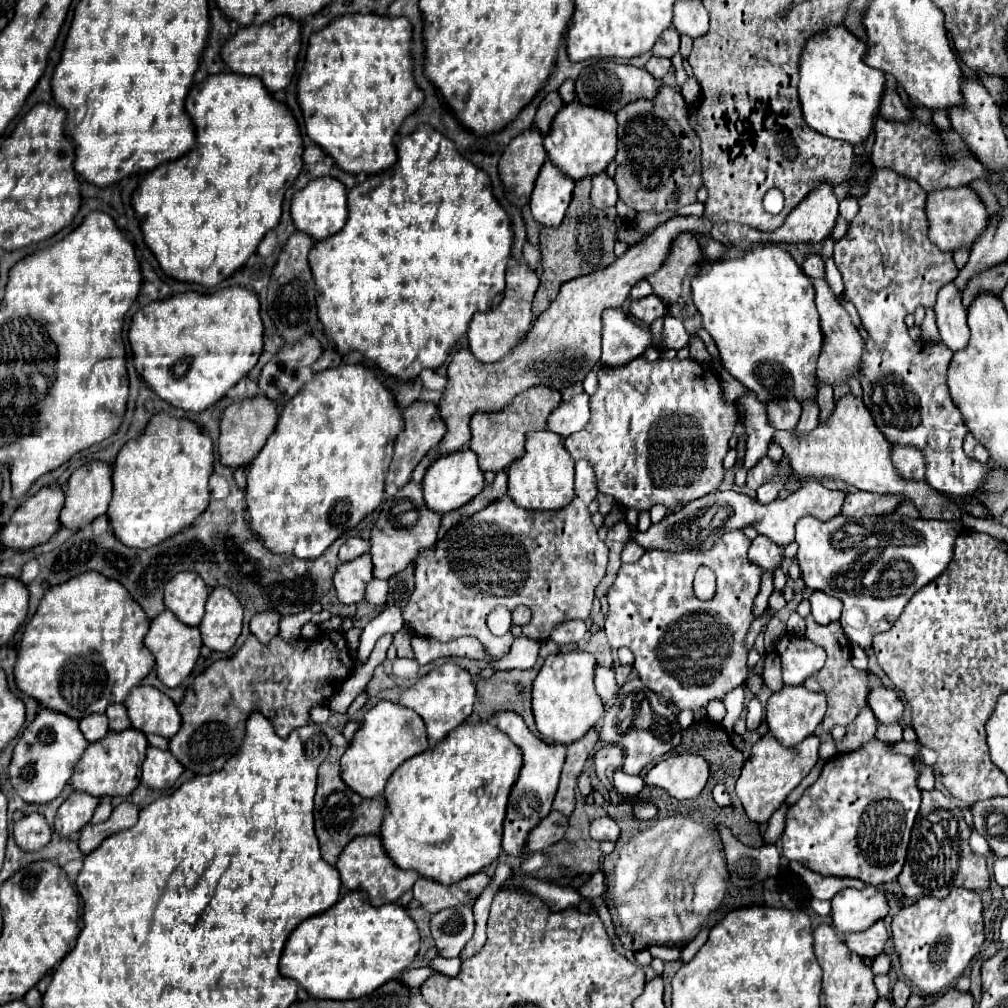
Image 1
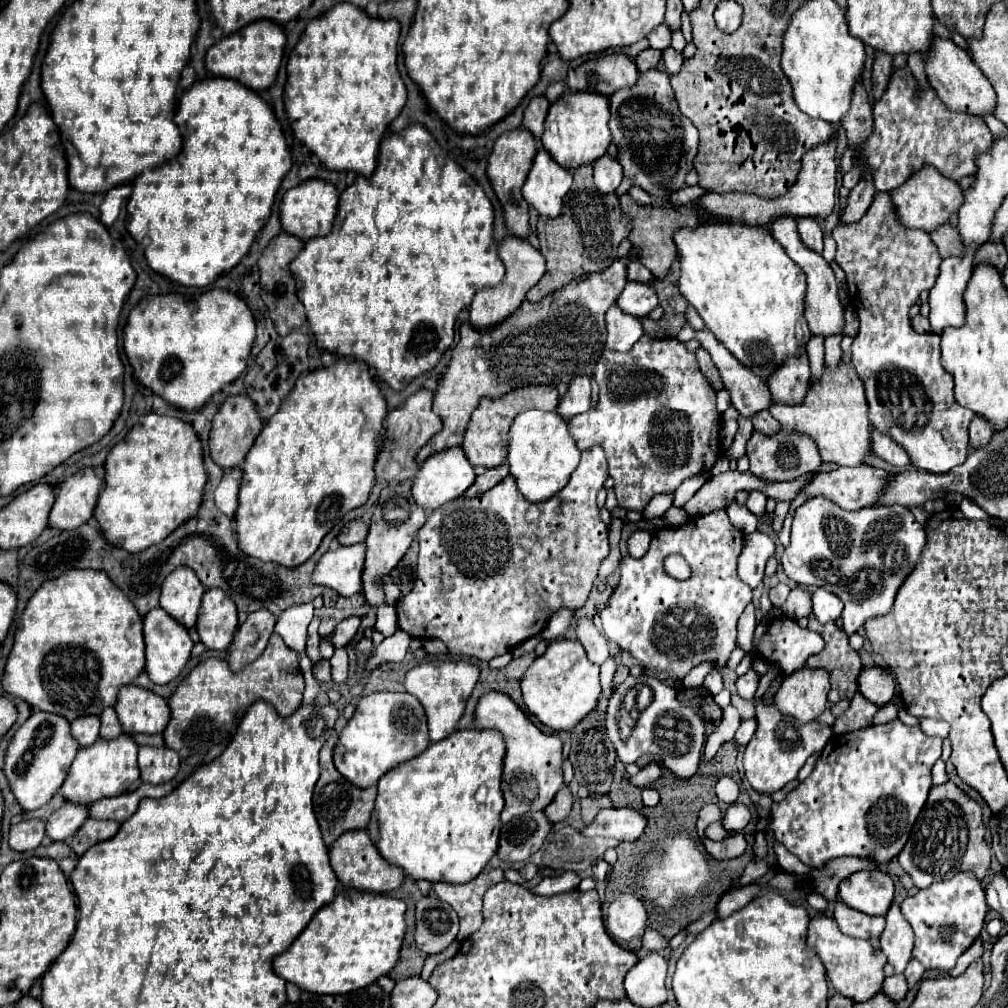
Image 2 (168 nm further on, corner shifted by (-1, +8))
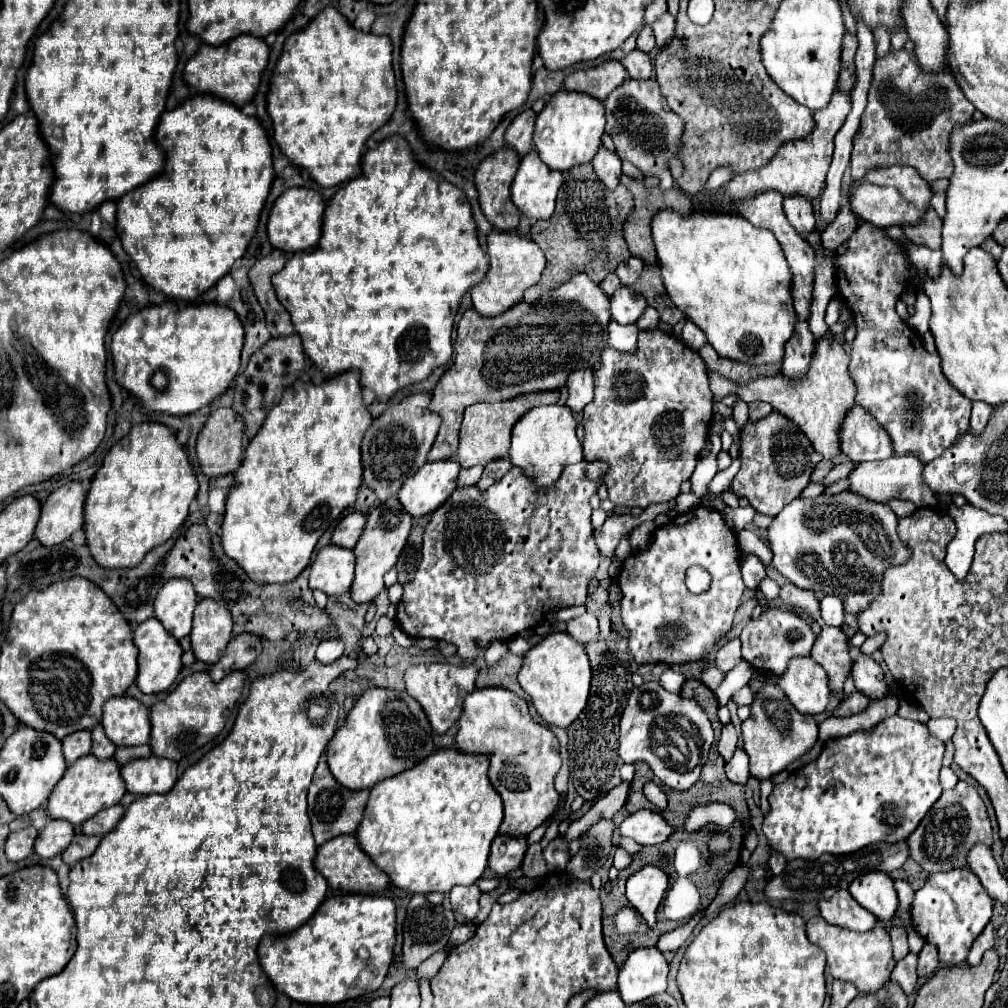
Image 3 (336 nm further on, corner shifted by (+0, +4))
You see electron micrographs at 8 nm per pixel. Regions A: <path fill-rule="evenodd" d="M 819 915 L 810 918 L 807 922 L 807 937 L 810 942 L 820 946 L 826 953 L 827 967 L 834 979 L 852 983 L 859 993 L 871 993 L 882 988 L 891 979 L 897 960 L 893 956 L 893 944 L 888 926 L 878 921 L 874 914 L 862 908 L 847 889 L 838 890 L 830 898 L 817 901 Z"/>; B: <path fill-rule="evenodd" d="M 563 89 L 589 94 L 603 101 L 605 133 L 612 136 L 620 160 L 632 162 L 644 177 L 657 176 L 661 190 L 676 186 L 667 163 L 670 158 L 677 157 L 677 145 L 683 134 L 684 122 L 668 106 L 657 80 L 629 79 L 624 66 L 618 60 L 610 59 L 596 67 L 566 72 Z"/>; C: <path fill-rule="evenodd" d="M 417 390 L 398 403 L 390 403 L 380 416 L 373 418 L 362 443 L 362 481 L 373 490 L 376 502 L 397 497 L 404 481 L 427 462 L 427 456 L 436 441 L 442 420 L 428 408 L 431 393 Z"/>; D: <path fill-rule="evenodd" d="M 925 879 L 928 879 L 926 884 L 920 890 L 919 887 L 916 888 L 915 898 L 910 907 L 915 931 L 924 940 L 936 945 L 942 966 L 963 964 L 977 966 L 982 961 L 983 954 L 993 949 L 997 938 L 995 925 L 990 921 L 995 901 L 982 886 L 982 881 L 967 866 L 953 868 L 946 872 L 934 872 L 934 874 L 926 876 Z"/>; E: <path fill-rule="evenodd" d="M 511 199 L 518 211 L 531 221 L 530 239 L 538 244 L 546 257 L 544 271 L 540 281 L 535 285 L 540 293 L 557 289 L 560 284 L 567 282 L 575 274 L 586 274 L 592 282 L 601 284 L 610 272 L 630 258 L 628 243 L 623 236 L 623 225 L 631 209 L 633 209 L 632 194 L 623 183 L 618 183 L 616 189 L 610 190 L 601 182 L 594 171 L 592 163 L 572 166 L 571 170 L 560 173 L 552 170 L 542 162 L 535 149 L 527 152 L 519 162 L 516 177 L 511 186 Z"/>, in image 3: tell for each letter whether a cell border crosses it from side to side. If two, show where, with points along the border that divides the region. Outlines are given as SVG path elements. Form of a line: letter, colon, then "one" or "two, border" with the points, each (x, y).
A: two, border (818, 915), (833, 925), (840, 925), (856, 931), (870, 929), (878, 921)
B: two, border (628, 78), (620, 83), (603, 101)
C: one
D: two, border (990, 922), (971, 943), (969, 952), (965, 957), (965, 963)
E: two, border (563, 173), (562, 184), (556, 195), (551, 216), (545, 219), (532, 218), (530, 220)

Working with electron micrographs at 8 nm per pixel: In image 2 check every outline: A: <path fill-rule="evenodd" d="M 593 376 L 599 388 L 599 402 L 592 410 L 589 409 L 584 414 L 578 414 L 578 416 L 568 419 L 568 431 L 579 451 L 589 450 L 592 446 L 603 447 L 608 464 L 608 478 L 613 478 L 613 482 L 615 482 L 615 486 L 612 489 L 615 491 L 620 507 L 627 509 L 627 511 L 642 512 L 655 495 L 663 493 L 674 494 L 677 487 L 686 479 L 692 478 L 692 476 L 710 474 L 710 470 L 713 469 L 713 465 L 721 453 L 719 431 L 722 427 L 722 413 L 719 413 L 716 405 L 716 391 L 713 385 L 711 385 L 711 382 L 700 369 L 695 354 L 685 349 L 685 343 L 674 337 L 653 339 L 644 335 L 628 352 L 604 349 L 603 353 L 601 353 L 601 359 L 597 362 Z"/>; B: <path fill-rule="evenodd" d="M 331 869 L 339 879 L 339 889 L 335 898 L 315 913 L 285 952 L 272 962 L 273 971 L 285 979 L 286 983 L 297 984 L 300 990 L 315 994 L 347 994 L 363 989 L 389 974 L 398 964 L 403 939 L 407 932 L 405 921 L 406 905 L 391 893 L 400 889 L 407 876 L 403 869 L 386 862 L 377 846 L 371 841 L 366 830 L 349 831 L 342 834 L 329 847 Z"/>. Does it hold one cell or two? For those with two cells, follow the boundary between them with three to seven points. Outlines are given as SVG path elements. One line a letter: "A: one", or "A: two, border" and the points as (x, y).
A: one
B: two, border (340, 886), (343, 885), (376, 893), (387, 892), (390, 894)

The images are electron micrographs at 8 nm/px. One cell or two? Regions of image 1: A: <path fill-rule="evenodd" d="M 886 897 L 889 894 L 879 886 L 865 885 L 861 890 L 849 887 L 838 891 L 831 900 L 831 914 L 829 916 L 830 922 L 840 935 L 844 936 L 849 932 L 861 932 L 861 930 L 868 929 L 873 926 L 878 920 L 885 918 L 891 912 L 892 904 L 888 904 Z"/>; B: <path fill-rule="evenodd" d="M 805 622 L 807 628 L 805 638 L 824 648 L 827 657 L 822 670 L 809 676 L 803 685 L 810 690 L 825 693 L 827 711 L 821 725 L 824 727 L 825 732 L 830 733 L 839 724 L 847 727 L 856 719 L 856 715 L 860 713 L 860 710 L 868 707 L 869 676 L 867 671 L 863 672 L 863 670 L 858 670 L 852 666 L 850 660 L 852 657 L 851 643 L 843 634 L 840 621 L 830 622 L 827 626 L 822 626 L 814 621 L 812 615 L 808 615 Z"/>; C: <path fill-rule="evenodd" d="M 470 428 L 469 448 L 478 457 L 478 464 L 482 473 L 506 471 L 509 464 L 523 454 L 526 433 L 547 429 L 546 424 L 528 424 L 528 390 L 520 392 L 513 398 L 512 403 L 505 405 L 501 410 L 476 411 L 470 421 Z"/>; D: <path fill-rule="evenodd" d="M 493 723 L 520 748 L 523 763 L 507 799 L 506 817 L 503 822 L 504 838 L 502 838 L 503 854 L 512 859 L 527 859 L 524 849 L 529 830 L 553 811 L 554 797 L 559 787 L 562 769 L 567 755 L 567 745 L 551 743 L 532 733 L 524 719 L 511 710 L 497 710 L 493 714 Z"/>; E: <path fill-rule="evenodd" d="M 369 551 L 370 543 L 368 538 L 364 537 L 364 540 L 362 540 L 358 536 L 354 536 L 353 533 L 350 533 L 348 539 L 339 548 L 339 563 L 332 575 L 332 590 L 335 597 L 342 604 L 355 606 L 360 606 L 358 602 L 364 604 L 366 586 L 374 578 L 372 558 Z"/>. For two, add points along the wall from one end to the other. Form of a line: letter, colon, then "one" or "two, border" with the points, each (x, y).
A: one
B: one
C: one
D: one
E: two, border (368, 553), (364, 552), (348, 561), (339, 561)

